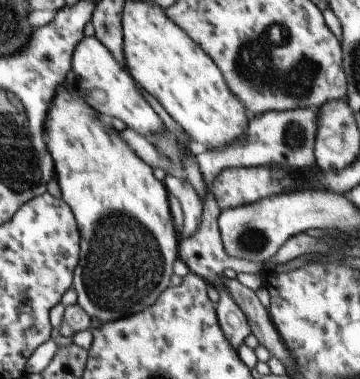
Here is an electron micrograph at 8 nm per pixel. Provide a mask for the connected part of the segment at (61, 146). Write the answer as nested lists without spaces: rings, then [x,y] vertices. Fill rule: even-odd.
[[[66,81],[62,82],[57,87],[55,96],[47,111],[47,116],[44,122],[44,132],[46,133],[46,142],[48,151],[53,159],[55,179],[58,182],[61,198],[72,209],[76,223],[78,223],[78,231],[80,232],[80,261],[74,270],[73,288],[77,293],[77,304],[92,317],[97,317],[102,323],[111,322],[117,319],[125,318],[126,316],[134,315],[139,311],[150,307],[158,296],[171,284],[172,263],[176,260],[177,249],[179,246],[180,236],[175,230],[175,225],[170,214],[170,205],[168,204],[168,192],[164,187],[163,182],[159,182],[152,172],[153,169],[134,153],[134,150],[121,138],[121,135],[109,123],[109,120],[103,118],[83,96],[83,93],[78,90],[76,84],[74,87],[68,86]]]

